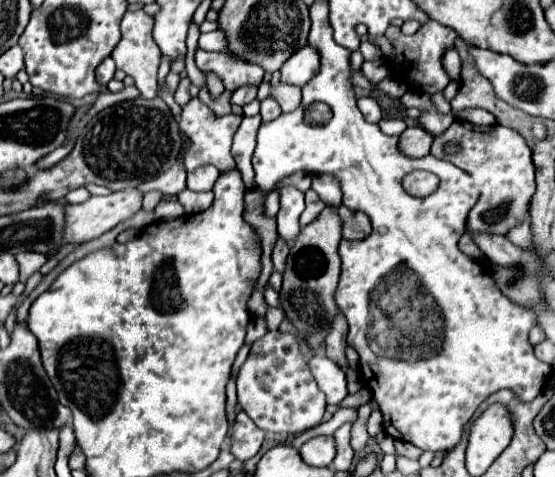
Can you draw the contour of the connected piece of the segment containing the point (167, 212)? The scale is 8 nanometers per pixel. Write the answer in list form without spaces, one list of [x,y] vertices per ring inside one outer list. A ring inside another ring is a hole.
[[[161,200],[155,208],[157,220],[175,220],[177,216],[183,216],[183,206],[175,200]]]

